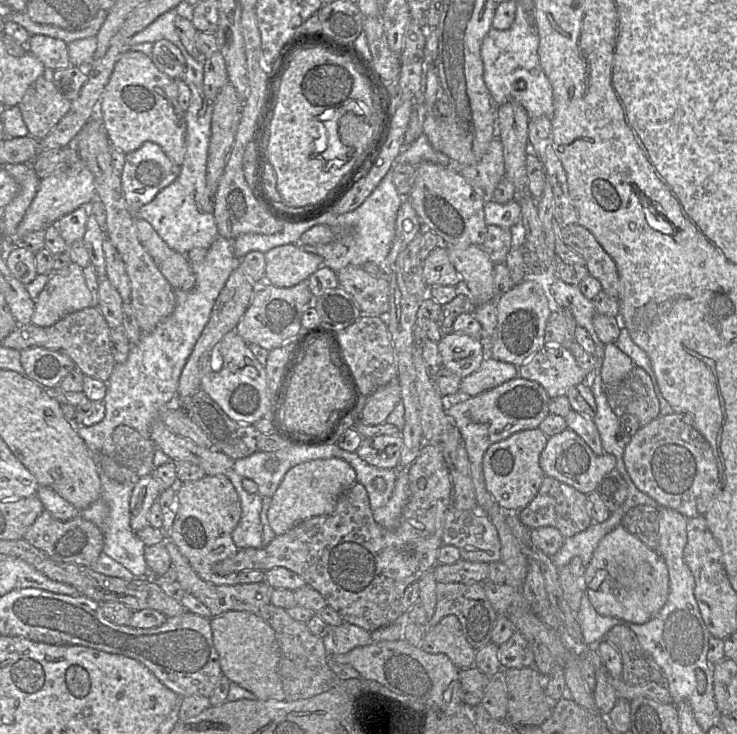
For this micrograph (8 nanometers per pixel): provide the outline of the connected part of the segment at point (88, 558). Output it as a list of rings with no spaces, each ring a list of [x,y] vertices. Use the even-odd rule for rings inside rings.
[[[45,509],[24,534],[23,539],[56,562],[72,563],[88,568],[97,561],[104,544],[104,535],[94,523],[80,515],[68,521],[61,521]]]

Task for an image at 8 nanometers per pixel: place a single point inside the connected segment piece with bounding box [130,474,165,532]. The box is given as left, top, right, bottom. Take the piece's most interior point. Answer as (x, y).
(147, 489)

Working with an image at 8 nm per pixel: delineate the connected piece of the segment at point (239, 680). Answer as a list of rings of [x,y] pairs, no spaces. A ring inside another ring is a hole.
[[[230,610],[212,617],[210,626],[224,676],[252,692],[259,700],[285,700],[279,673],[279,645],[268,623],[251,612]]]

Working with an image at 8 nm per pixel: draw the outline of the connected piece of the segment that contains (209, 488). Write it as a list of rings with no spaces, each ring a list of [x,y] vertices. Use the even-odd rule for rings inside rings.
[[[205,475],[196,481],[178,483],[176,515],[170,538],[166,540],[176,545],[192,569],[204,581],[215,585],[238,584],[237,573],[220,576],[214,572],[214,566],[238,551],[232,539],[232,532],[240,515],[241,505],[238,493],[226,475]]]

